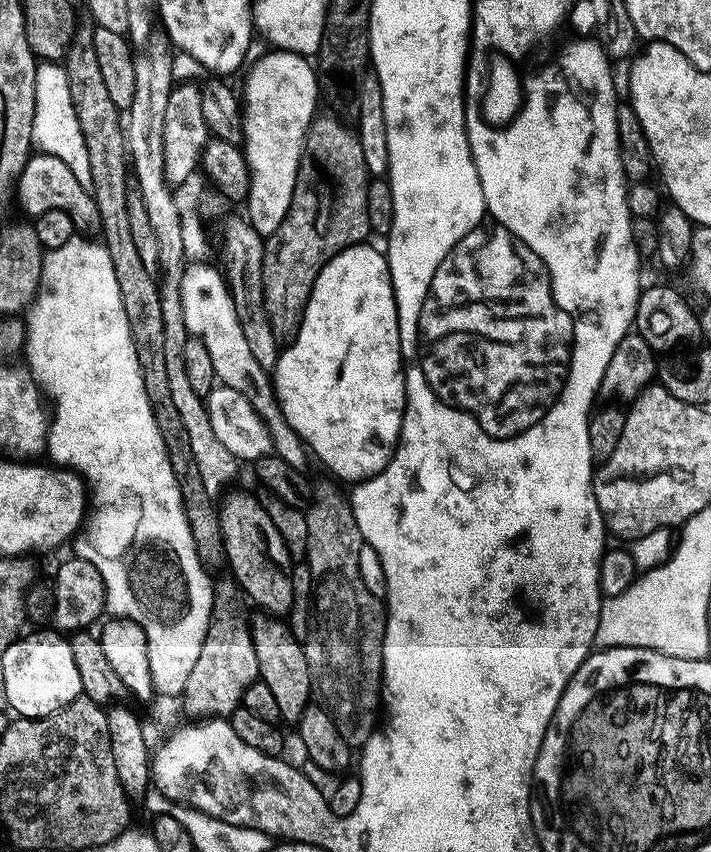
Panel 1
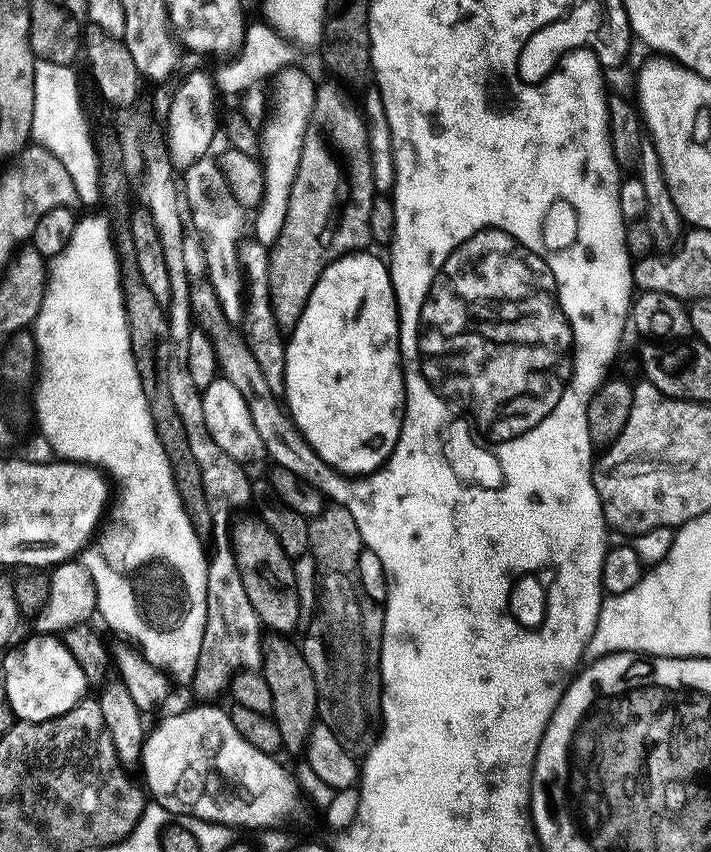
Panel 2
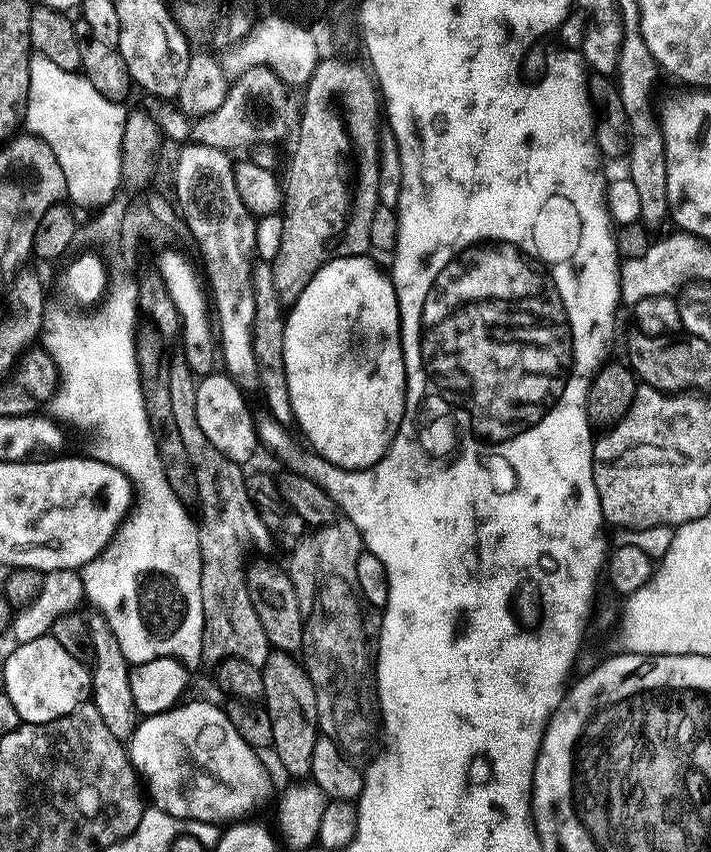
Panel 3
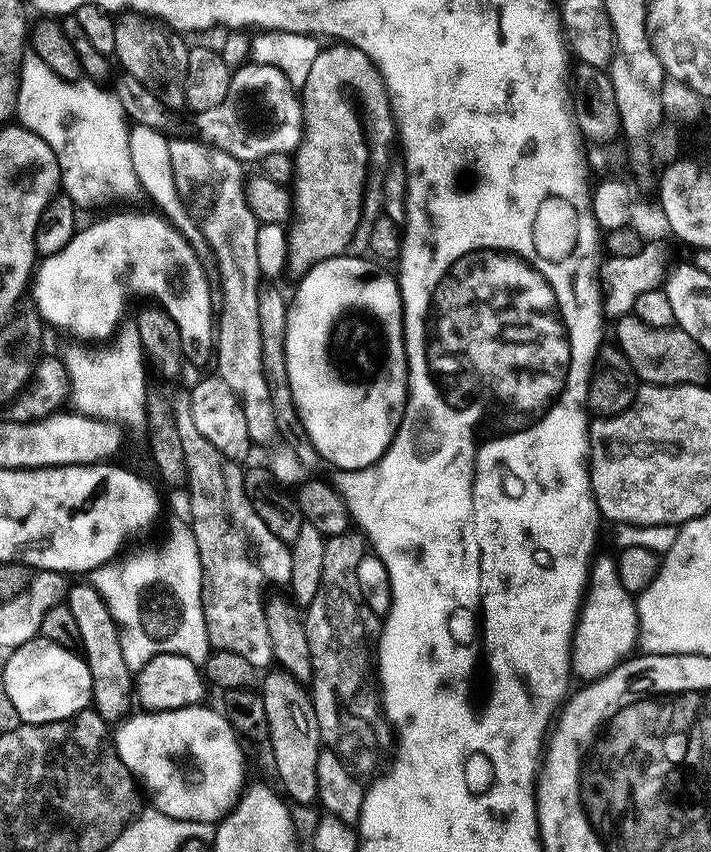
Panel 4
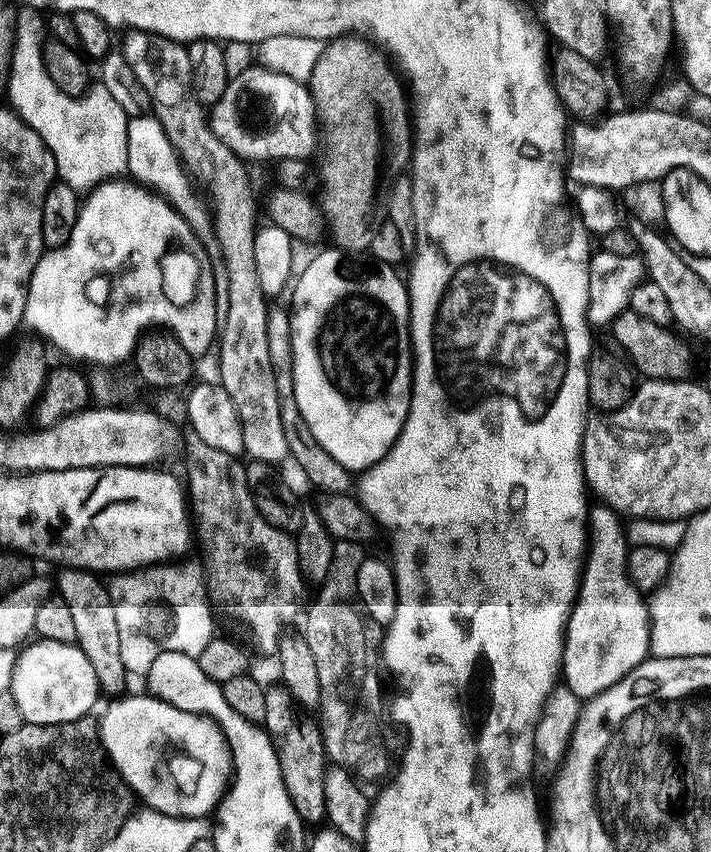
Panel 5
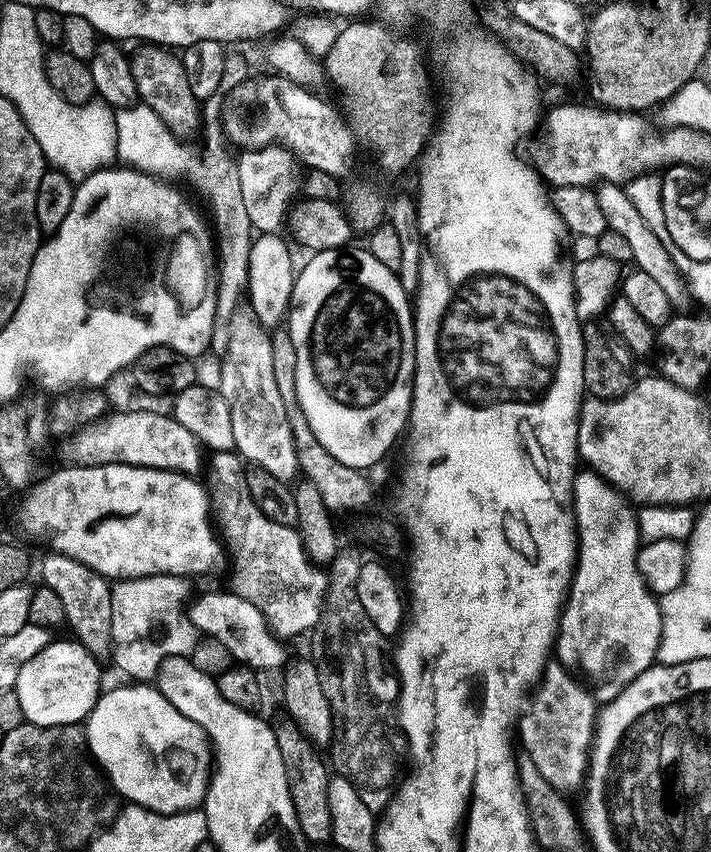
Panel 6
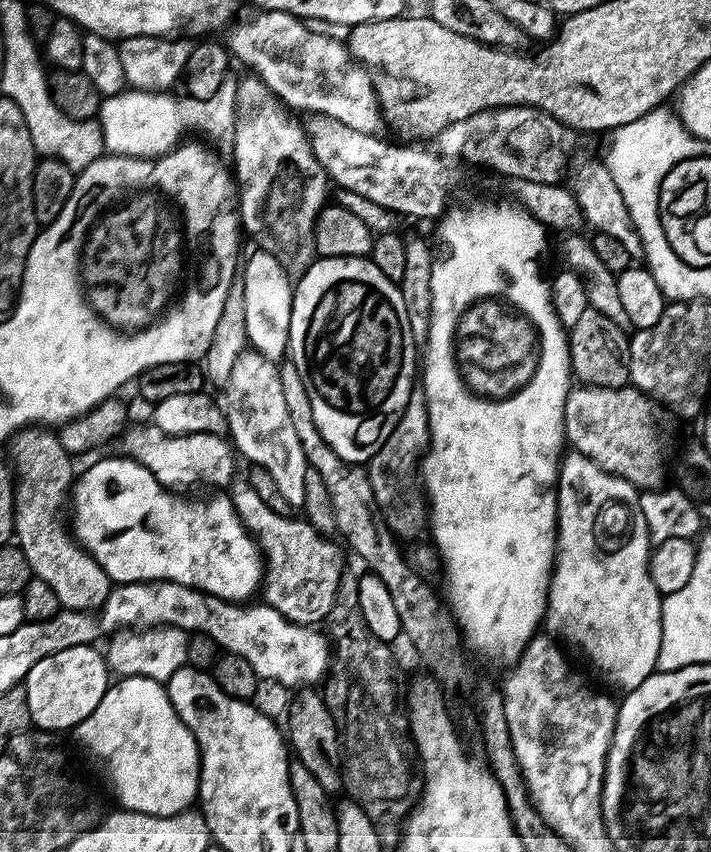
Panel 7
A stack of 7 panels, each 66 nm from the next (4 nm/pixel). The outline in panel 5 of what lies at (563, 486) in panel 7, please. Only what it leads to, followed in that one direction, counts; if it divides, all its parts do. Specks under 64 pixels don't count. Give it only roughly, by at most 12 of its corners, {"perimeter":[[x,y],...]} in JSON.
{"perimeter":[[615,508],[586,516],[564,629],[563,683],[582,702],[652,643]]}

